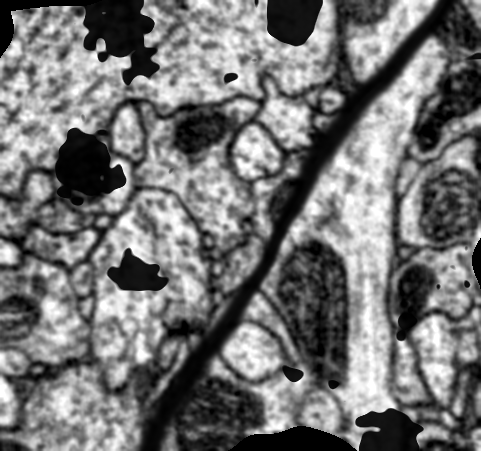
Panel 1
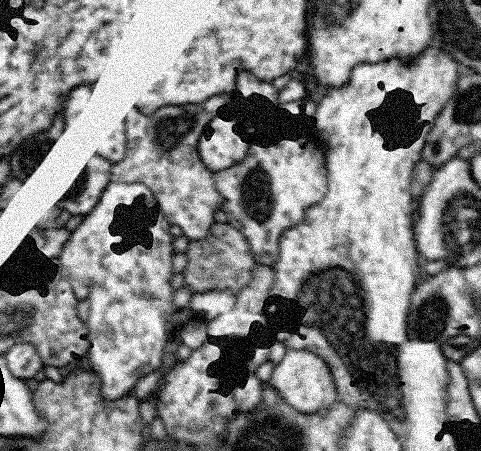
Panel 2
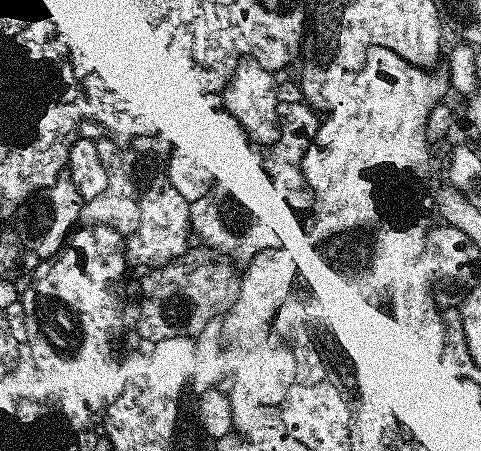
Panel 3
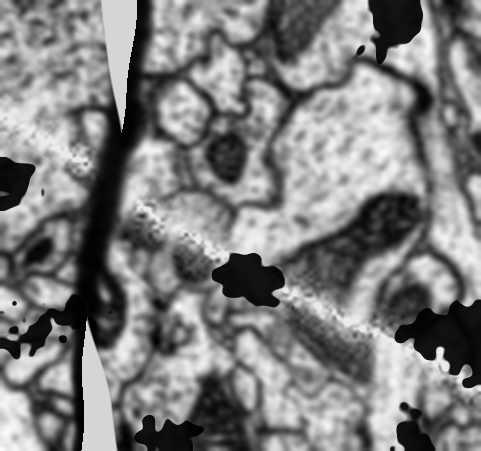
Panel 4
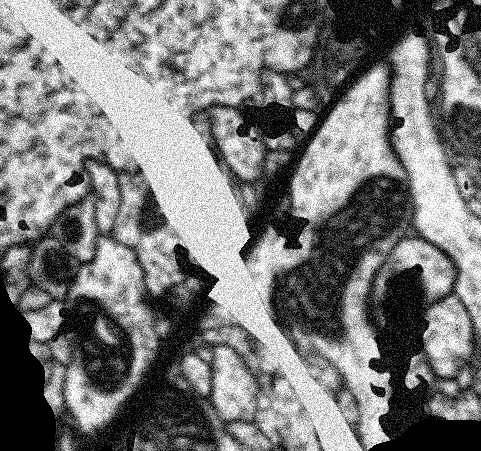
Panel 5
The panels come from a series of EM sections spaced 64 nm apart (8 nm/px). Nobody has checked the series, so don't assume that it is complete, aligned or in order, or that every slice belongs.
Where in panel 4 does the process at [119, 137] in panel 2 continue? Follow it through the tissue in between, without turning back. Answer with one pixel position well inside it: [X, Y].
[98, 127]

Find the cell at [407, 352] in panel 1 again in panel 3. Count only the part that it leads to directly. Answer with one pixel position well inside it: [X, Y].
[455, 362]

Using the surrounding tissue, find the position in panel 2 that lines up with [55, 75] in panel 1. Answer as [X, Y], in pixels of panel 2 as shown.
[15, 57]

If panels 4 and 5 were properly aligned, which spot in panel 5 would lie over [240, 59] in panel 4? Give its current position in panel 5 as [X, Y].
[291, 88]

